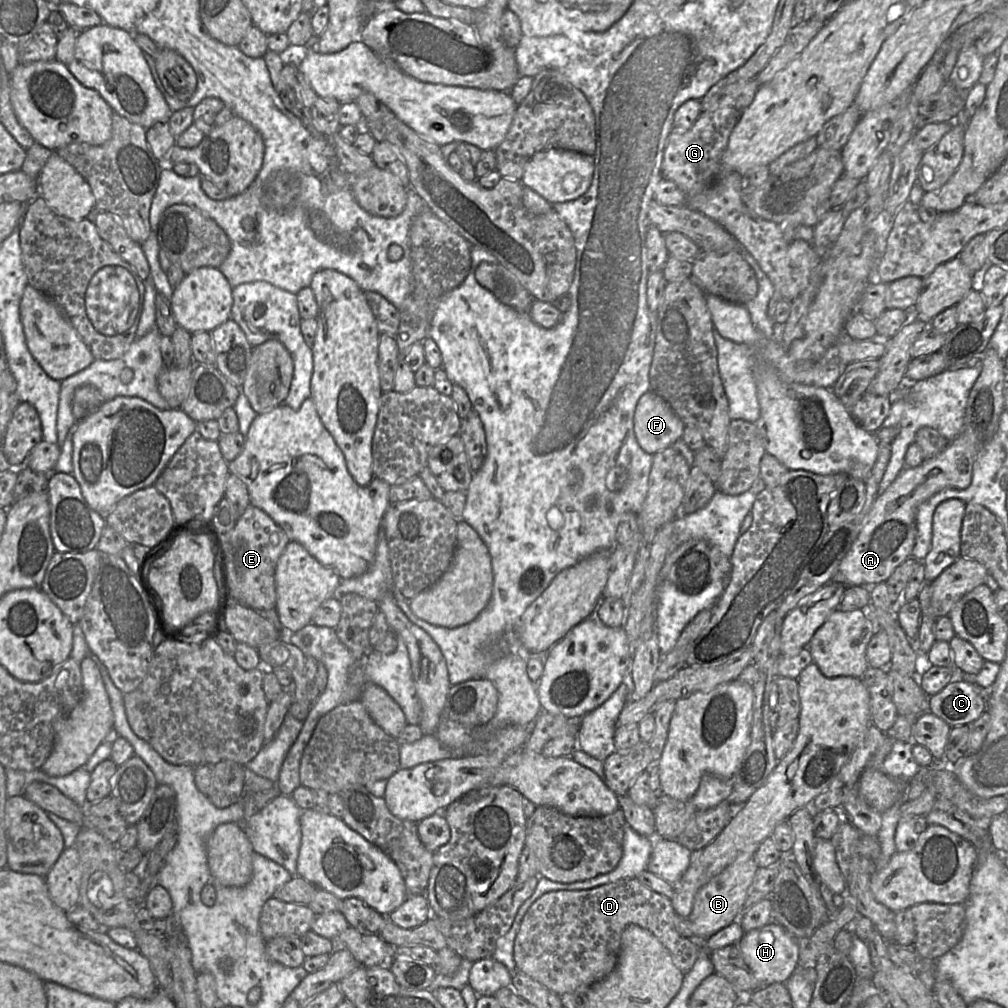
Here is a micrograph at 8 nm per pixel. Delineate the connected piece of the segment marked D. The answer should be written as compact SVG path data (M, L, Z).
M637 878L586 890L551 891L539 897L524 915L514 942L514 961L517 971L539 982L558 996L564 993L585 992L593 983L609 975L616 967L621 935L630 924L636 924L654 934L668 949L673 963L684 974L689 972L702 947L695 939L682 936L675 927L676 912L671 899L644 886Z

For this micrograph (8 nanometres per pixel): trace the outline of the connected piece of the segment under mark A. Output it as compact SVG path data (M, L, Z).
M988 347L981 362L982 371L968 396L961 434L935 457L924 460L917 467L905 466L886 491L877 496L858 537L842 559L833 581L846 587L859 585L871 587L886 582L893 571L912 555L918 507L944 489L962 490L970 486L974 462L984 445L997 432L999 418L1005 411L1004 361L994 348Z

